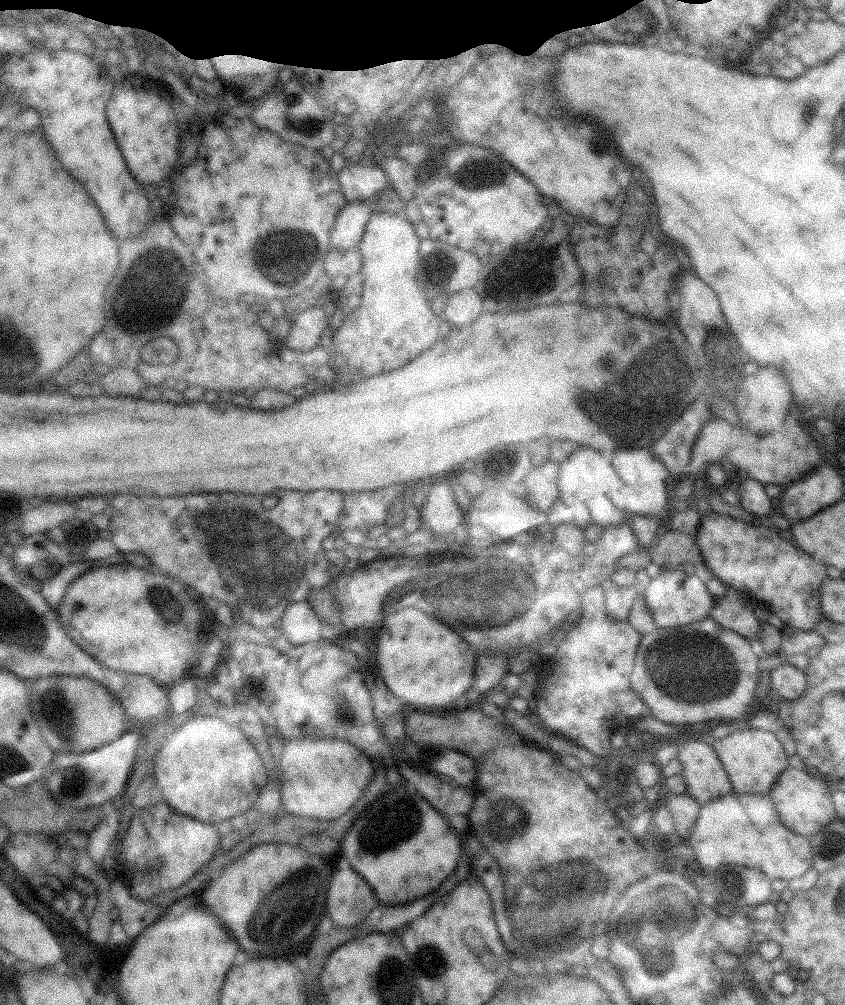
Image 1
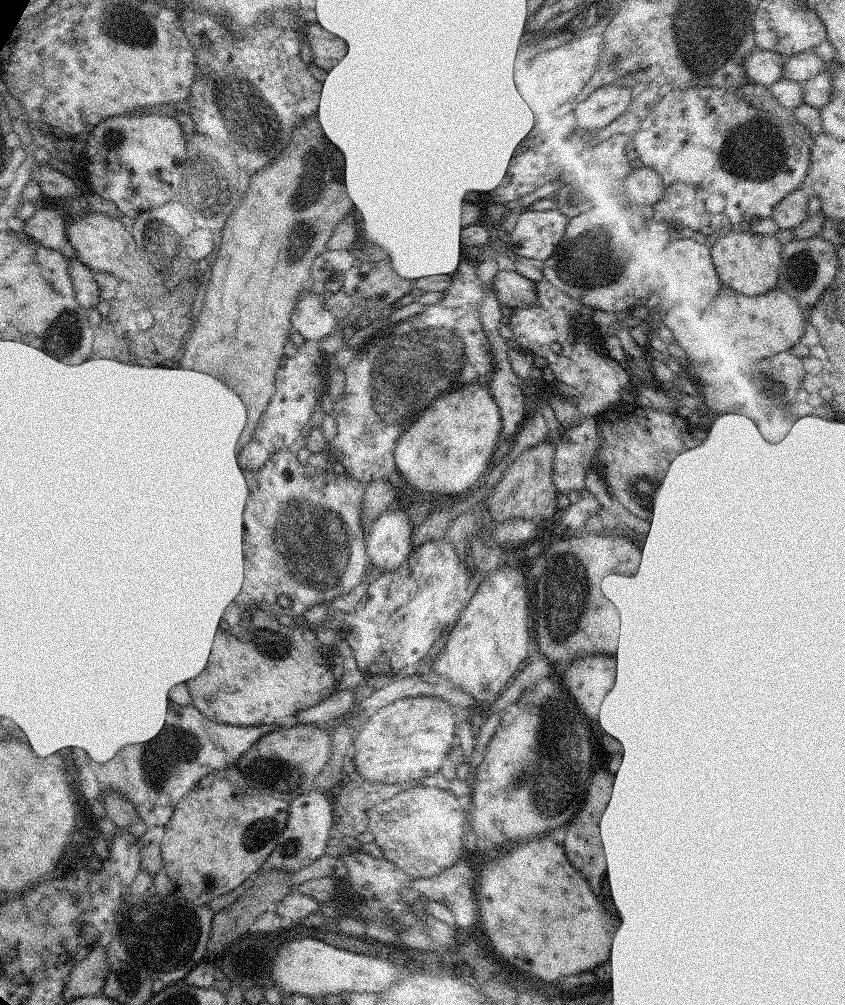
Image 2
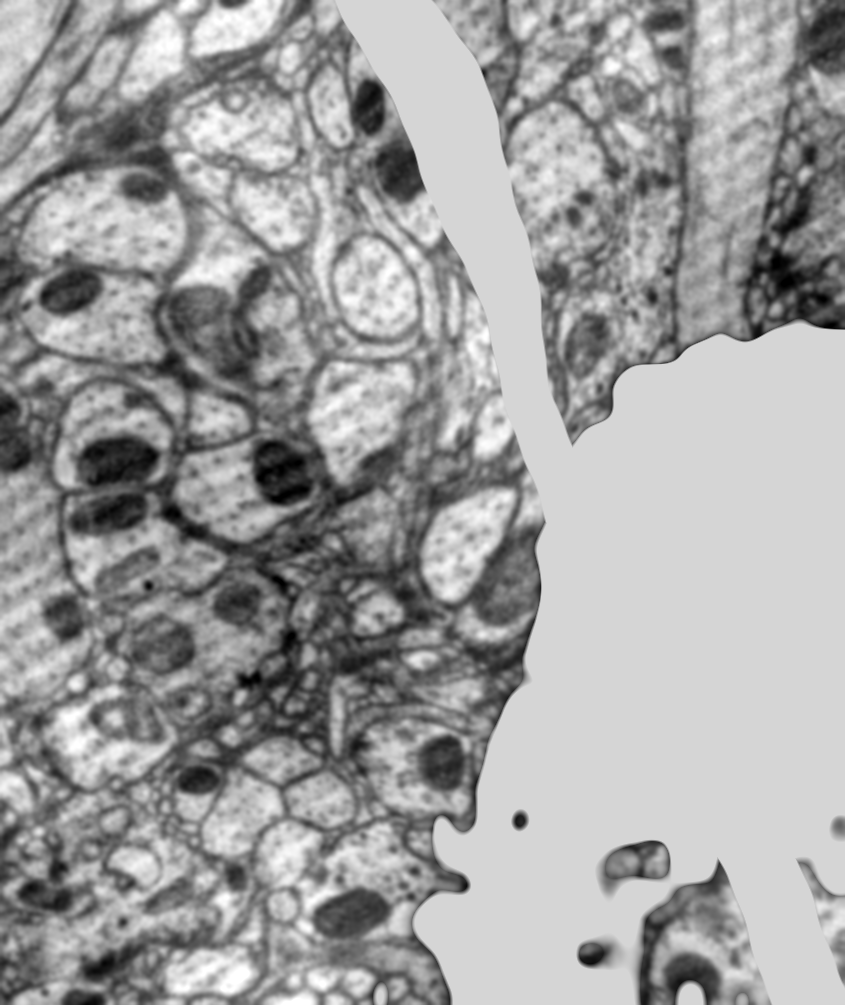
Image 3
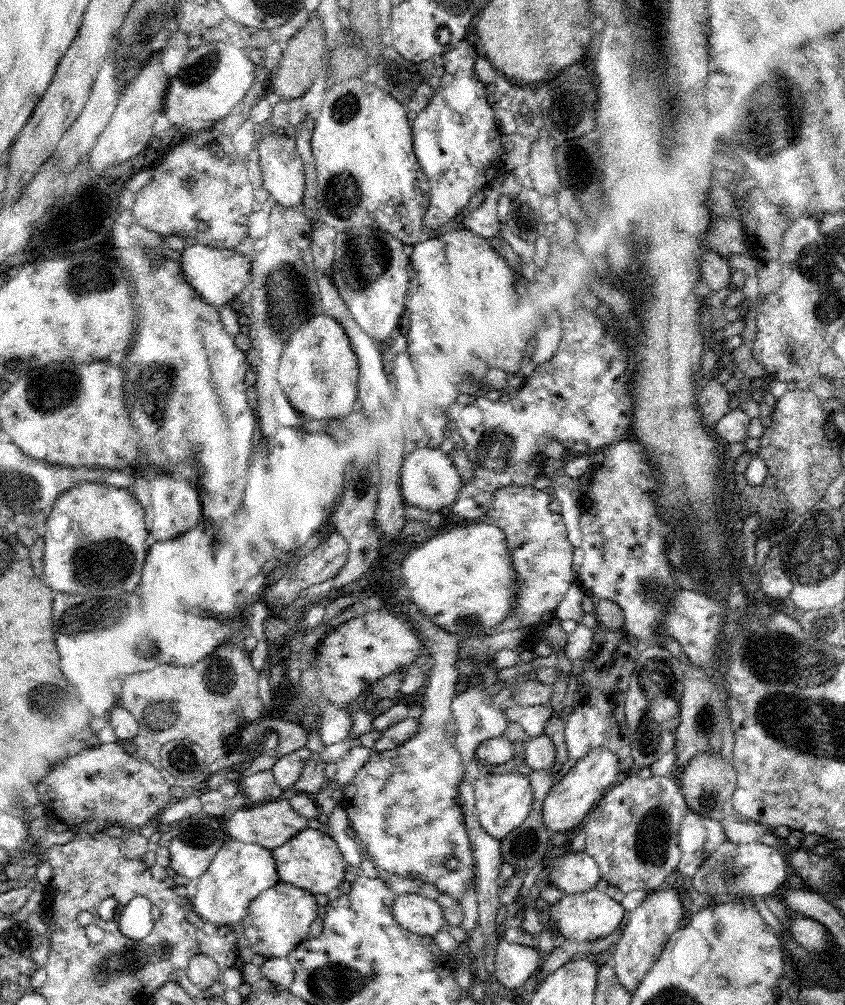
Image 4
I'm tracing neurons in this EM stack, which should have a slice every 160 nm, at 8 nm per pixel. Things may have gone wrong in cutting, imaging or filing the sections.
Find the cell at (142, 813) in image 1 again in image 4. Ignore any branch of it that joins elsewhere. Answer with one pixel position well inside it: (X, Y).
(221, 273)

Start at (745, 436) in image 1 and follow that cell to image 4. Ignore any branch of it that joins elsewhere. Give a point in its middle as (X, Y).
(650, 926)

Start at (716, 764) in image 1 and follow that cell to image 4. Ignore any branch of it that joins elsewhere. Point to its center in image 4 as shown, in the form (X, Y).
(267, 826)

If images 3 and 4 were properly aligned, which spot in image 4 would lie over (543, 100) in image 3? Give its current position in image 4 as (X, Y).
(447, 229)

